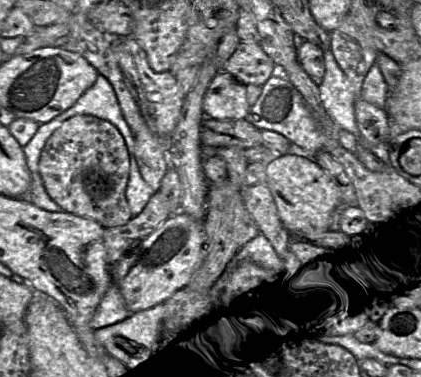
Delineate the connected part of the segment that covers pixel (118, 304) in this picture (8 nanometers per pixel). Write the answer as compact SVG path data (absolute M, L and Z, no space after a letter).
M112 283L100 301L90 326L95 331L122 322L130 314L118 286Z

